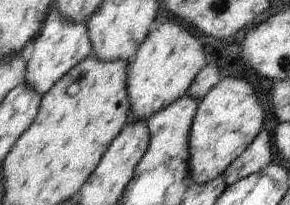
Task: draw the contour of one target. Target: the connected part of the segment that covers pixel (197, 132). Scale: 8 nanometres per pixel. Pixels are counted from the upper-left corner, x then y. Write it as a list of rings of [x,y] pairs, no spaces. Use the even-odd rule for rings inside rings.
[[[223,78],[200,100],[189,131],[188,169],[193,183],[204,185],[225,172],[263,130],[265,110],[252,85],[241,78]]]

